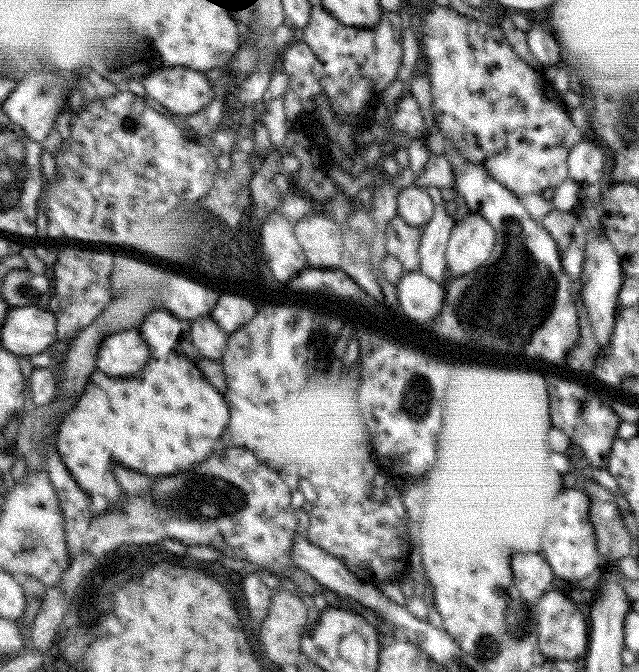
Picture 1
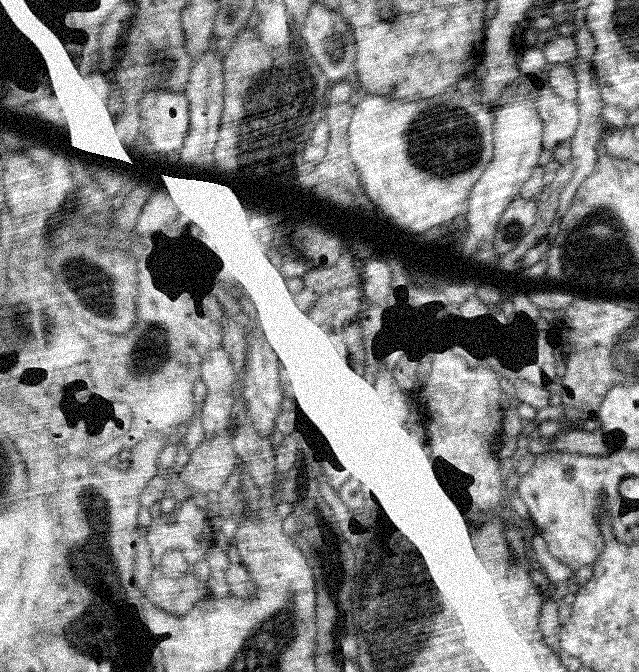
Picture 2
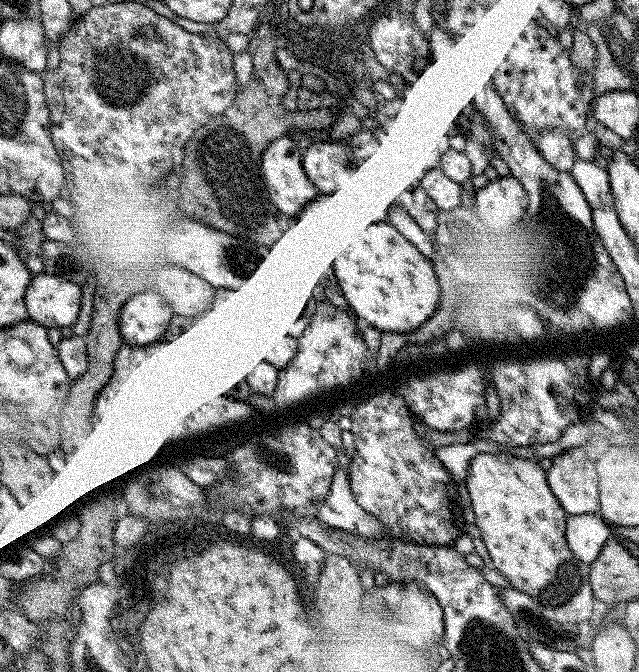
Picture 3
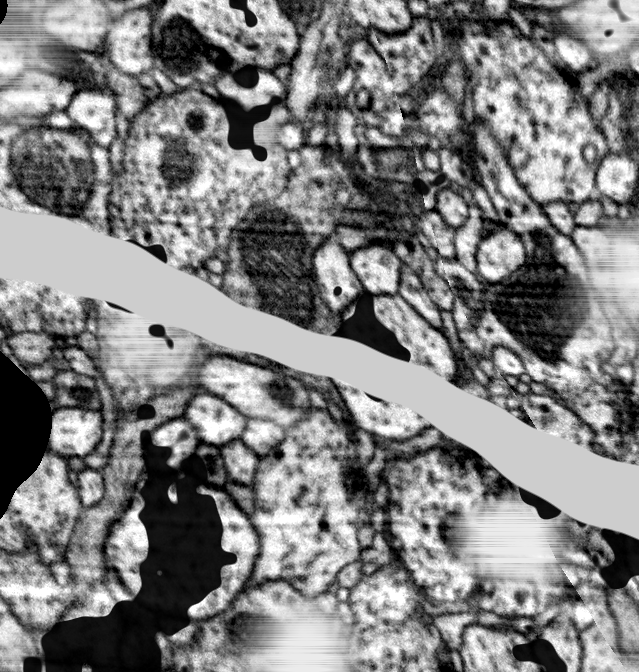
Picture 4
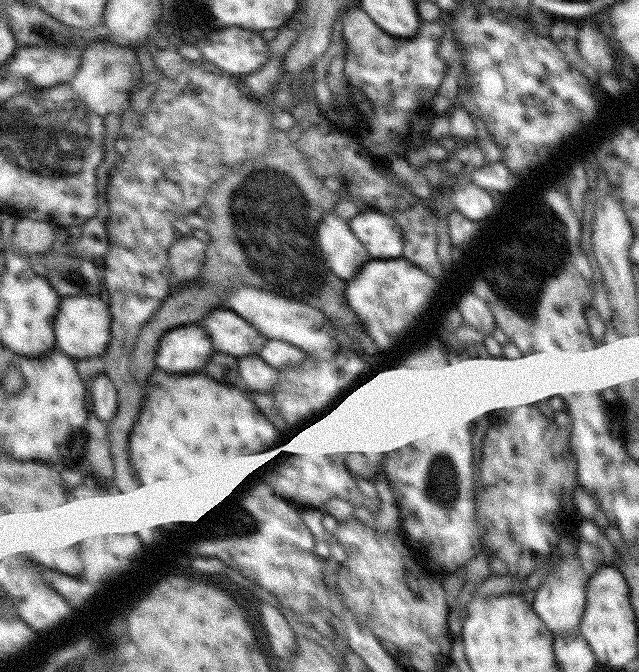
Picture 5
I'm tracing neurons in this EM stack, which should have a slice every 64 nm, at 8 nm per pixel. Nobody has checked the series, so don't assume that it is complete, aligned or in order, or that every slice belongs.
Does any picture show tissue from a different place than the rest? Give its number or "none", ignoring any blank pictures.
2

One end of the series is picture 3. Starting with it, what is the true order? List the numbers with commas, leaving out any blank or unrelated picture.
3, 4, 1, 5

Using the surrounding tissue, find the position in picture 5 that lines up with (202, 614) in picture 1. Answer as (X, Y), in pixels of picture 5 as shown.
(213, 629)

